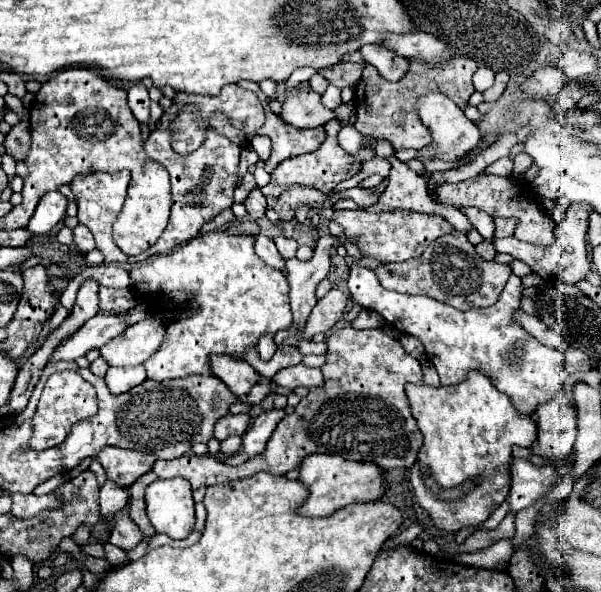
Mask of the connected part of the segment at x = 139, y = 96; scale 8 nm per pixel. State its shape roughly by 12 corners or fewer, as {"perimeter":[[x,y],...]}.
{"perimeter":[[129,88],[129,108],[139,124],[151,124],[147,88]]}

